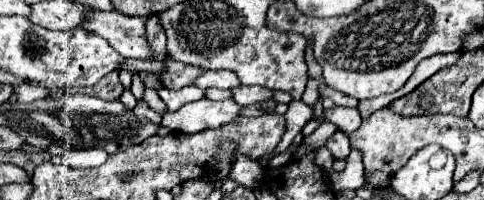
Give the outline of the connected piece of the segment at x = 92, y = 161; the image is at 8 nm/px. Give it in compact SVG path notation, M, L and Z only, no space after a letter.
M91 148L91 150L69 150L63 154L63 164L71 168L93 168L101 166L107 160L107 152L101 148Z

